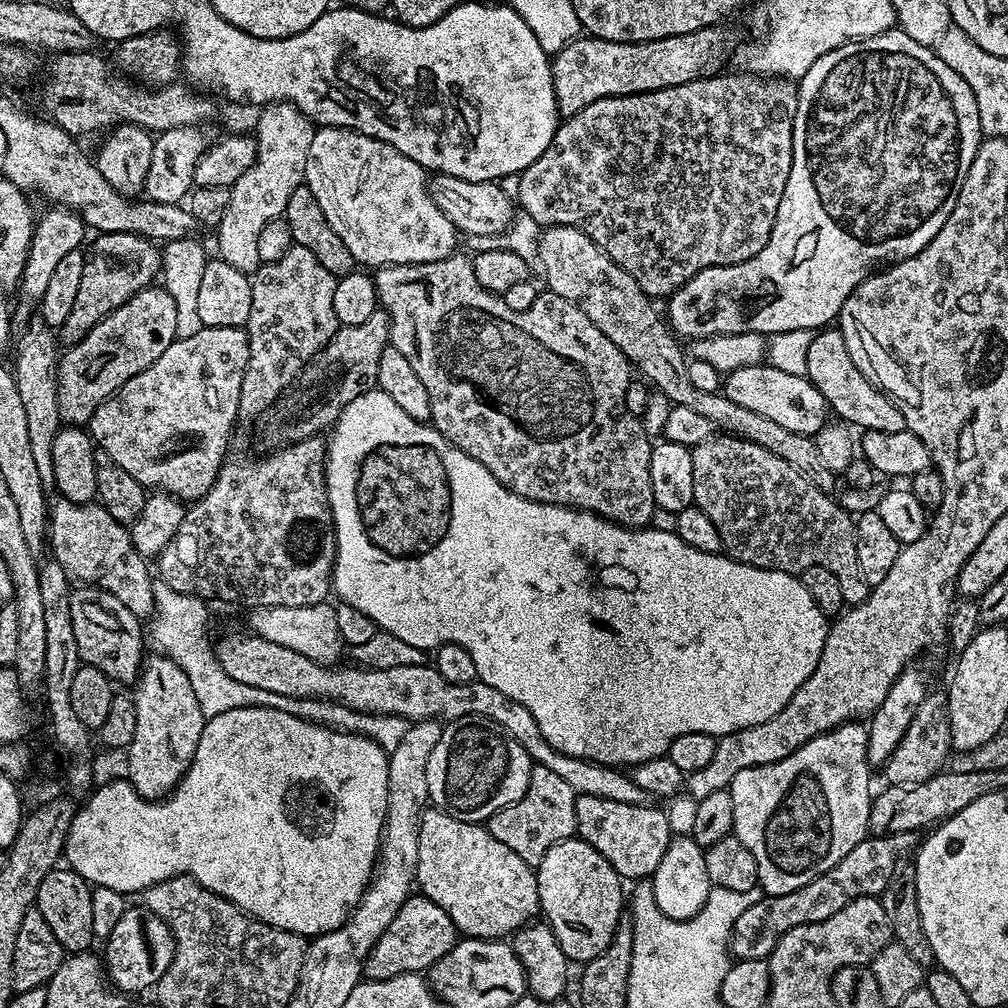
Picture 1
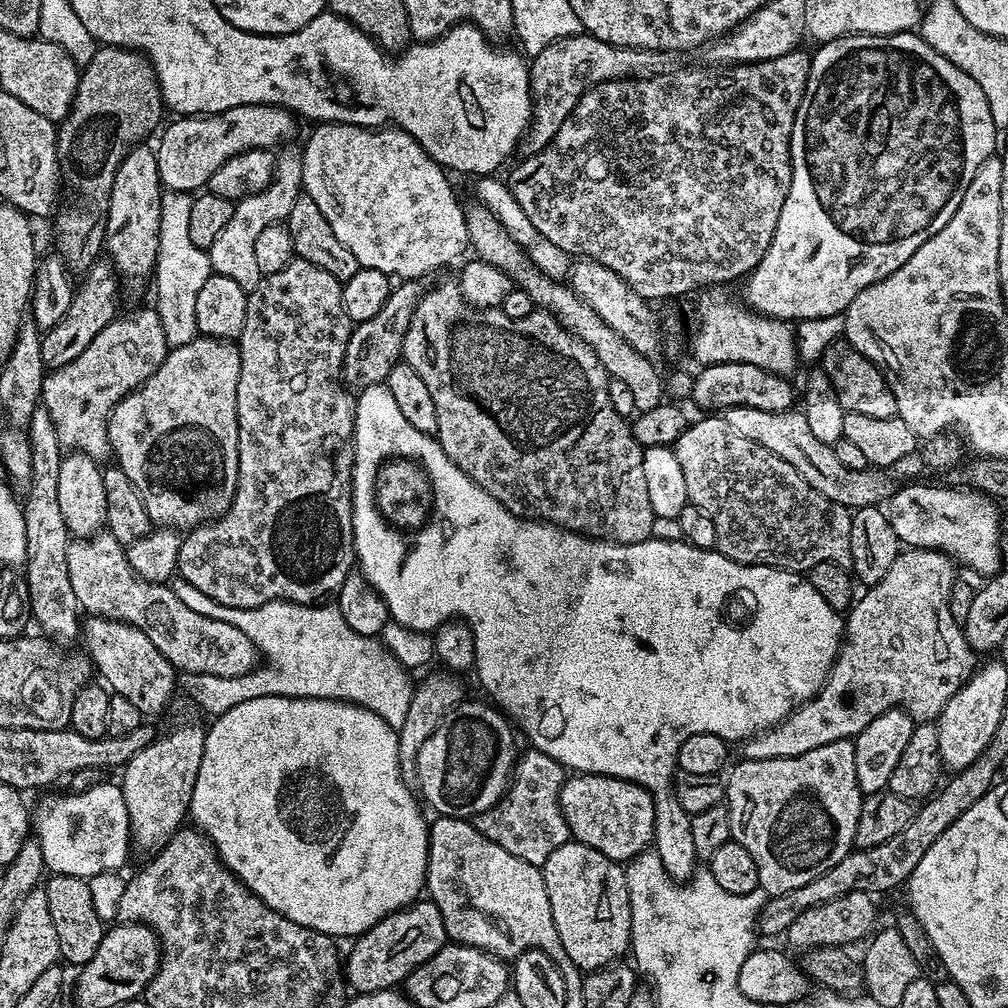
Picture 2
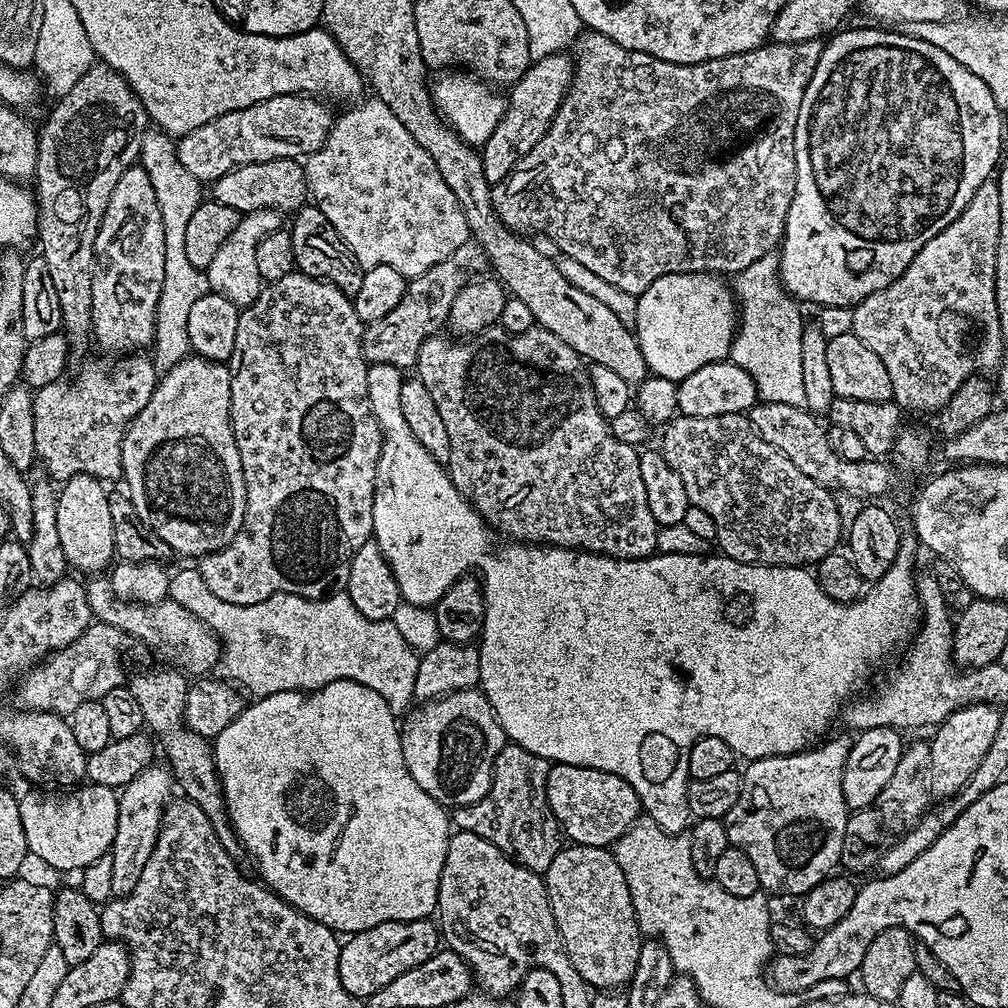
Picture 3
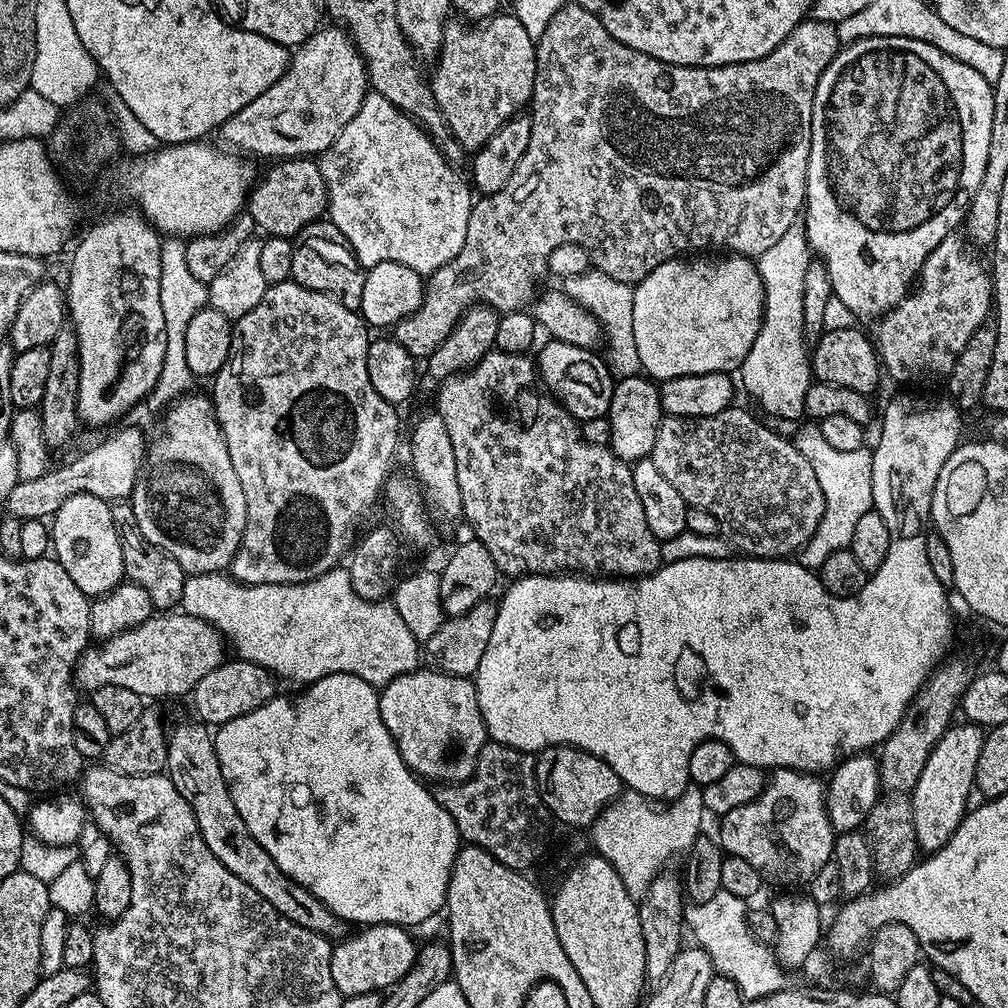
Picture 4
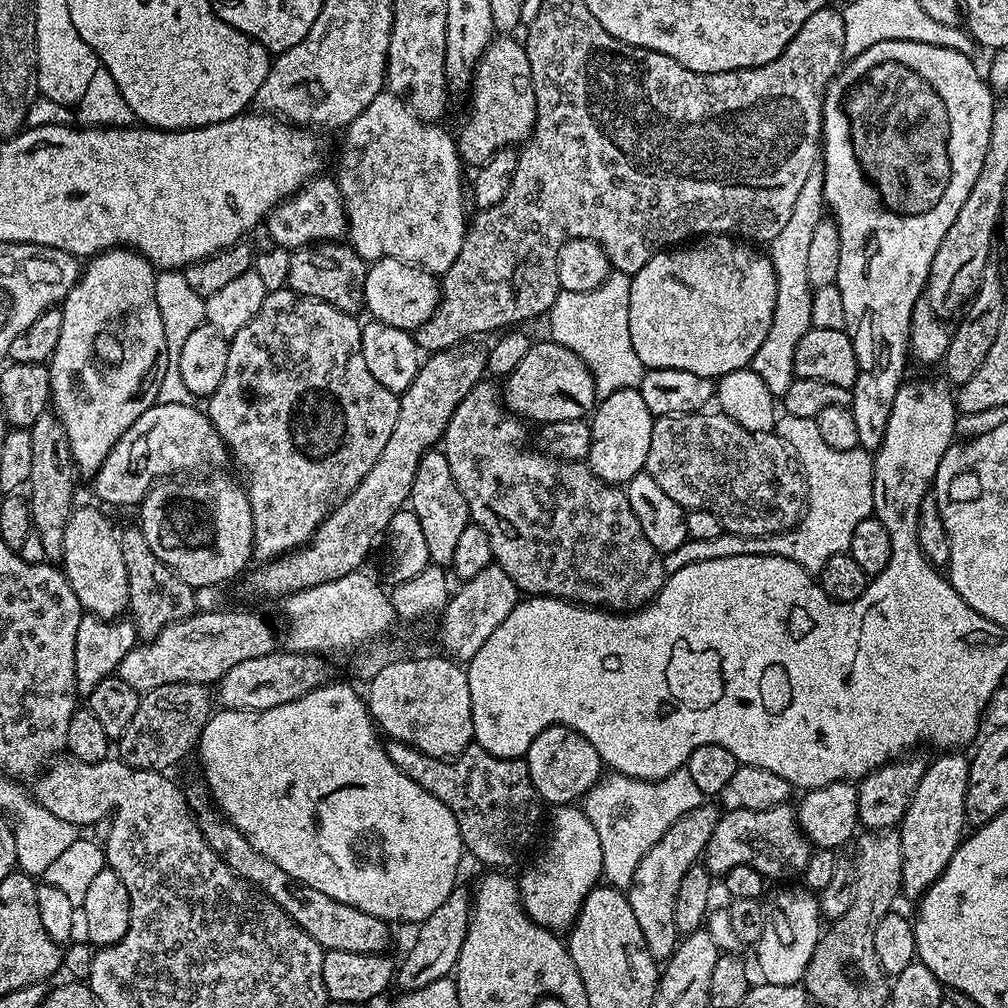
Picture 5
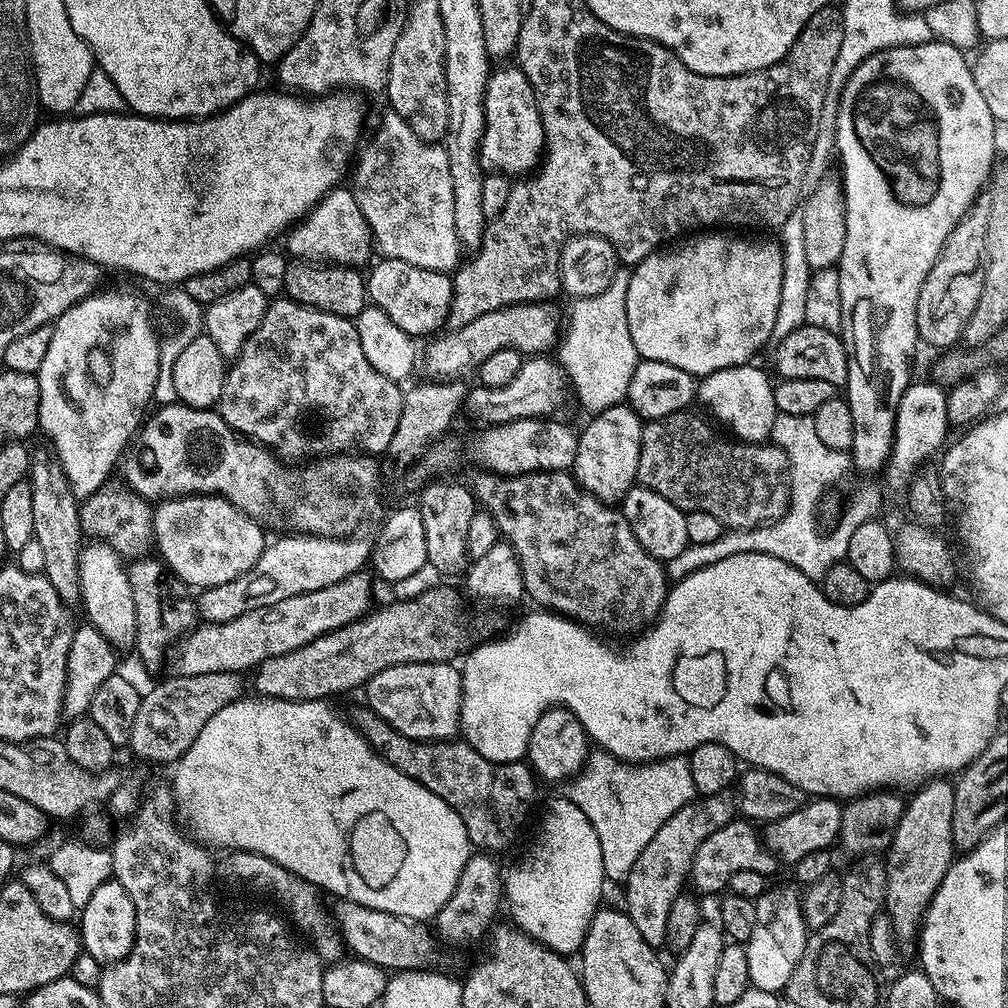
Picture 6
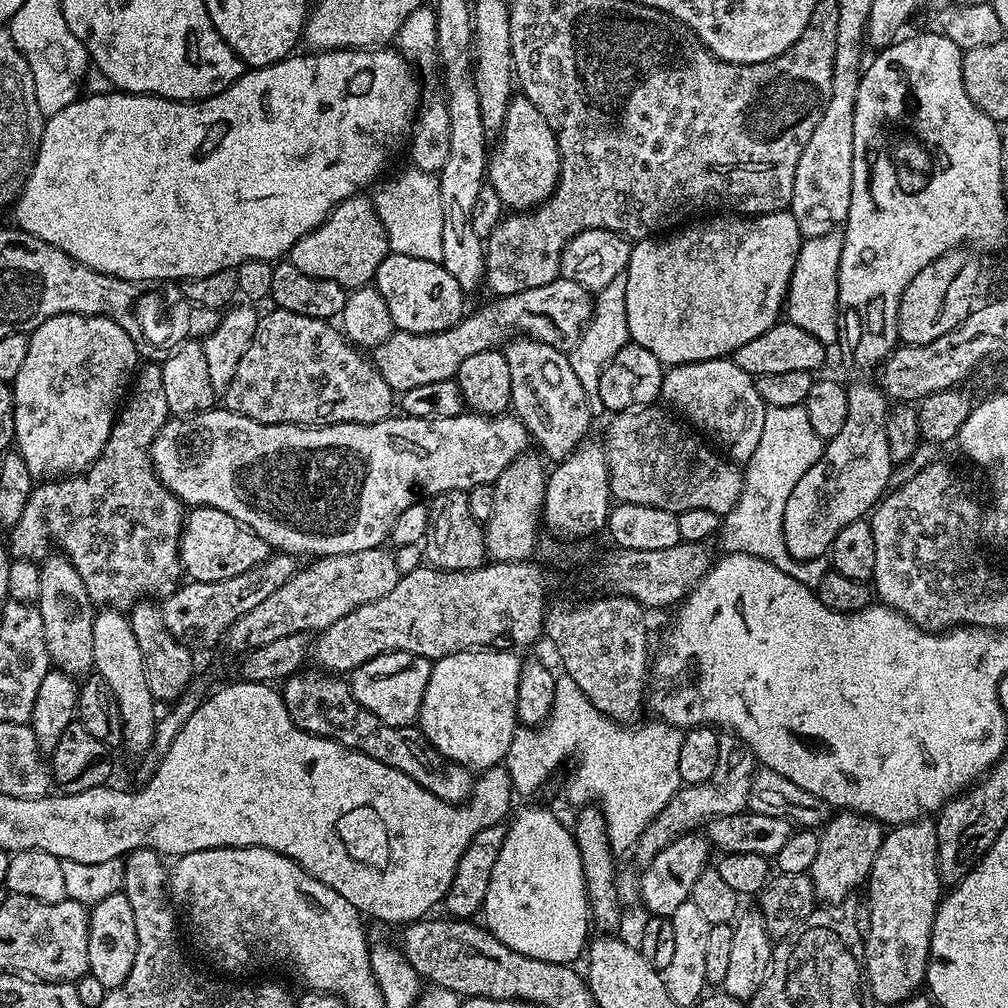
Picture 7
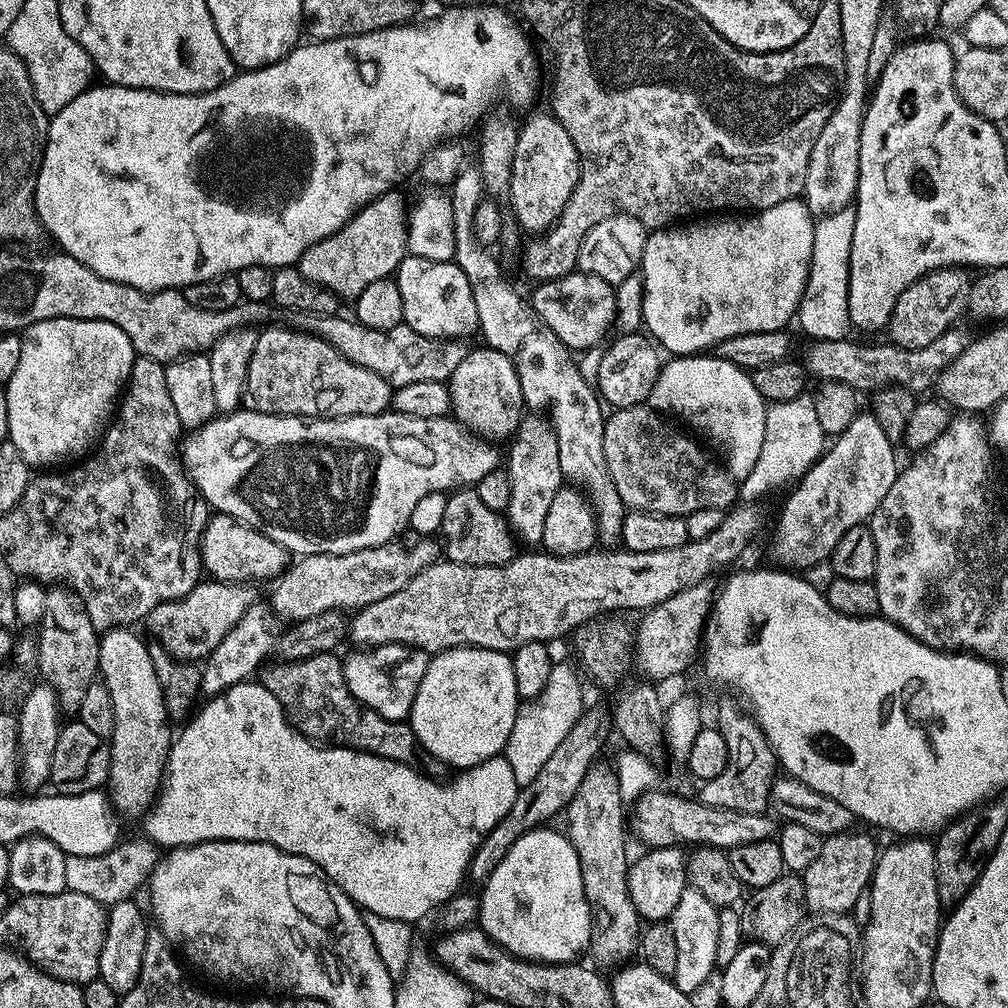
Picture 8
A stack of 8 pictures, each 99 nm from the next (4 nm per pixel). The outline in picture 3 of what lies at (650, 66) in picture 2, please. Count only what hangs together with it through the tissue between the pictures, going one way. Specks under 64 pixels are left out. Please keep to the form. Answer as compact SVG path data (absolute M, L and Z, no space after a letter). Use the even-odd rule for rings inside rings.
M556 52L541 60L533 60L522 74L522 78L518 78L518 82L511 85L509 92L512 93L507 93L504 117L494 128L494 134L479 149L482 158L482 170L486 174L488 184L501 184L518 166L518 162L522 158L526 158L526 154L530 154L530 150L534 150L534 146L538 146L538 142L546 134L546 130L550 130L550 122L554 122L554 114L558 114L558 106L562 106L564 96L572 85L573 71L573 57L564 52Z

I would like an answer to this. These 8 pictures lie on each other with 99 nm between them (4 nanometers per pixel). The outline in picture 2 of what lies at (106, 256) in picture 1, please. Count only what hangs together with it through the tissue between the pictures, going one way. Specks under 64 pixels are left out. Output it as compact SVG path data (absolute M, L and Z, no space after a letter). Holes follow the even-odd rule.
M97 262L90 265L79 280L66 314L62 314L62 318L58 318L58 322L54 322L54 326L47 328L40 337L40 350L45 369L61 368L74 362L74 358L78 358L78 354L82 354L82 350L86 350L86 346L90 346L90 342L94 342L94 338L98 338L98 334L102 334L106 325L118 315L116 299L120 296L122 284L111 263Z

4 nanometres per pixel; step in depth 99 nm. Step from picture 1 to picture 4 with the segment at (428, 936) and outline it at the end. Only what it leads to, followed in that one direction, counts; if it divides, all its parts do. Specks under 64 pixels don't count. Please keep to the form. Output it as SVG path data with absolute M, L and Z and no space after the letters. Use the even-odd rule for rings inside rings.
M374 924L361 927L354 936L341 939L332 949L330 958L330 978L334 978L334 986L338 986L341 997L354 994L370 994L371 992L383 993L393 988L401 978L411 970L418 955L418 947L412 941L412 936L407 927L398 924Z

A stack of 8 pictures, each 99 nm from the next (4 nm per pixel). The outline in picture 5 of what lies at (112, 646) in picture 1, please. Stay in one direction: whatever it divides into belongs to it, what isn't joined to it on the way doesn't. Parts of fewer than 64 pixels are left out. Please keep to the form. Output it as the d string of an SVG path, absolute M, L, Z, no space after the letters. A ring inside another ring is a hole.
M197 778L189 788L183 789L183 793L188 799L188 807L192 809L192 815L196 818L196 824L199 826L201 834L204 835L204 840L212 847L214 854L218 854L218 858L222 858L222 862L229 864L232 871L247 880L253 888L259 888L260 891L267 894L300 929L306 934L310 934L310 938L314 938L314 942L318 942L321 948L330 952L349 952L363 956L376 956L389 951L388 943L392 940L392 932L388 929L391 928L389 921L378 918L374 914L366 914L366 910L358 910L346 902L338 902L313 888L297 886L288 877L286 870L282 870L270 858L261 854L234 825L228 823L227 819L218 811L217 805L212 799L212 793L203 779Z

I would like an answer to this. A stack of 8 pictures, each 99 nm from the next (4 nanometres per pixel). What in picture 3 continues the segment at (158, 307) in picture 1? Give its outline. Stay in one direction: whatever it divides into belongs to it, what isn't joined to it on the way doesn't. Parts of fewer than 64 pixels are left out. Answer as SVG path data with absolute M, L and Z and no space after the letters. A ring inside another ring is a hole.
M124 354L121 355L116 361L112 368L107 368L100 360L92 360L93 358L88 358L79 365L80 373L73 378L72 381L67 384L67 379L61 378L55 380L50 386L42 386L41 388L35 389L32 393L32 413L34 414L34 446L36 447L36 458L37 461L42 465L44 463L44 468L49 477L53 481L63 482L70 479L72 476L77 476L78 474L86 474L87 476L92 476L95 480L101 482L109 482L108 480L119 481L124 475L124 467L122 466L122 438L124 437L124 432L128 428L128 424L137 414L142 410L142 406L146 406L146 402L150 402L150 394L154 394L156 389L156 382L158 379L158 373L156 367L152 364L152 357L148 354Z

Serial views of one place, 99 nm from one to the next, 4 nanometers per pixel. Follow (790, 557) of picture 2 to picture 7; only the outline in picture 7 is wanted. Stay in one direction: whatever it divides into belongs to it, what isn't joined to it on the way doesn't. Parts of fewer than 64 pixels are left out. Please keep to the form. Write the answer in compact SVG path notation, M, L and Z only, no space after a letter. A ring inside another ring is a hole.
M645 406L611 417L607 447L615 499L677 514L686 510L714 510L721 518L729 515L742 494L745 473L741 465L725 458L715 447L707 448L687 423L658 409Z

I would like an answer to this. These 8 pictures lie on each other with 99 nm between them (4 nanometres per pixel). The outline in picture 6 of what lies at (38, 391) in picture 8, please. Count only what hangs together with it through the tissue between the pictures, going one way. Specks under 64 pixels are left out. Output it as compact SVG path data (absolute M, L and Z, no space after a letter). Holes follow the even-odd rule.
M106 292L102 296L100 295L93 294L86 297L82 302L78 302L70 310L66 310L54 321L50 328L48 349L40 362L39 372L35 373L36 382L40 387L39 431L41 433L44 431L45 438L52 443L52 448L56 451L56 456L54 455L55 463L59 464L69 484L77 489L84 488L83 490L100 488L109 479L108 474L111 472L112 466L119 460L120 454L128 442L128 438L131 435L133 437L137 433L138 427L145 419L146 413L149 411L148 403L154 400L156 396L156 383L162 374L162 368L160 368L162 344L158 336L156 340L156 332L152 329L152 324L148 321L147 314L140 309L139 302L132 296L123 296L120 292Z

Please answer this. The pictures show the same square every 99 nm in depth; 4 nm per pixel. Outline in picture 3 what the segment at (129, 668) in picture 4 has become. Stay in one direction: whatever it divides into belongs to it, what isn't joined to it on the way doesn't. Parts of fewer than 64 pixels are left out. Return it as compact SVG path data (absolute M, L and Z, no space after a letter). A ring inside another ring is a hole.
M92 622L87 630L70 642L43 659L35 667L23 673L20 684L20 700L25 709L54 712L67 718L78 702L103 700L110 690L125 683L124 664L120 655L124 652L126 634L109 624Z

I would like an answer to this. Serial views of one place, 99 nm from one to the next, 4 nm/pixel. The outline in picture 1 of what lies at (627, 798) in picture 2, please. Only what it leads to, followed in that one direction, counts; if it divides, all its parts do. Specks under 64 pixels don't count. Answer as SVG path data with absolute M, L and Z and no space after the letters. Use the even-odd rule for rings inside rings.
M594 796L576 797L576 830L579 839L585 840L625 881L639 882L651 877L666 854L666 846L674 839L672 824L660 808L651 808L651 803L627 804L612 802L610 798Z

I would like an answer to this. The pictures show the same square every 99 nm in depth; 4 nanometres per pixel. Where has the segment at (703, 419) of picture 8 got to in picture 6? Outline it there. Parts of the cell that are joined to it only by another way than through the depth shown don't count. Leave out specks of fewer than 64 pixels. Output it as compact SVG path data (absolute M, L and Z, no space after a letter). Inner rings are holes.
M755 363L737 364L735 368L723 368L703 377L696 385L696 395L699 403L704 403L726 427L735 439L746 444L765 443L773 435L776 427L777 411L774 406L773 381L768 381L768 376L760 368L755 368Z

